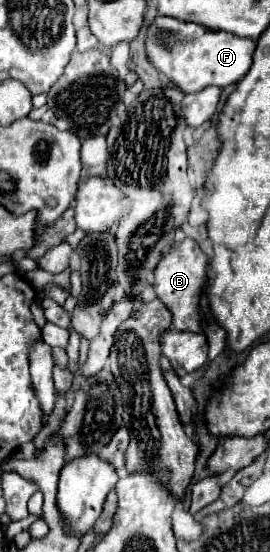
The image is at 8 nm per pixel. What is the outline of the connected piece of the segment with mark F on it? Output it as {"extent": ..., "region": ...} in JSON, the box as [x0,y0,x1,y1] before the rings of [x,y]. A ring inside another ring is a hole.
{"extent":[146,16,254,94],"region":[[[158,16],[146,30],[146,56],[152,66],[168,76],[184,94],[200,92],[208,86],[230,86],[240,82],[252,66],[254,42],[220,30],[208,30],[196,22],[184,22],[172,16]]]}

